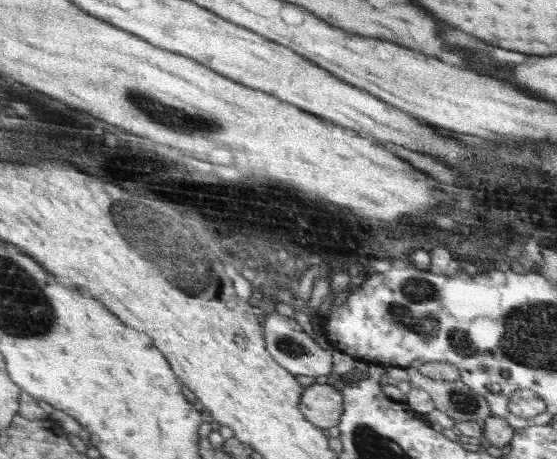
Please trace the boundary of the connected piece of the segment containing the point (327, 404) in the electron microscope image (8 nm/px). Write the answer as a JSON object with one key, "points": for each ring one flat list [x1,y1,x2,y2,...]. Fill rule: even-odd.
{"points":[[313,384,302,395,301,412,319,429,337,427,345,408,341,408,341,394,327,384]]}

